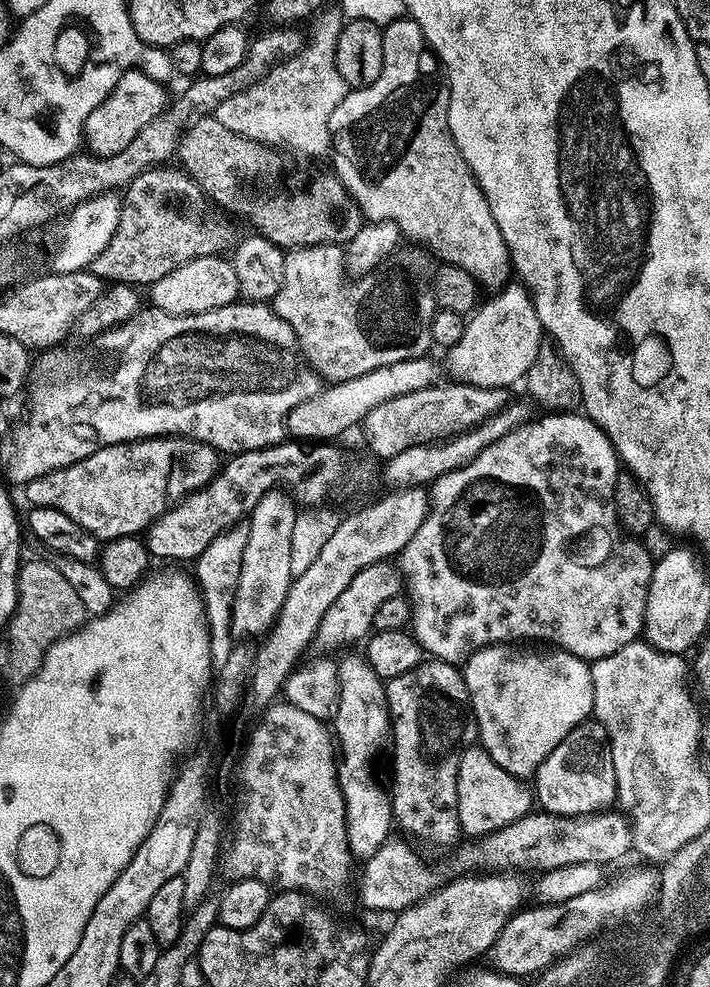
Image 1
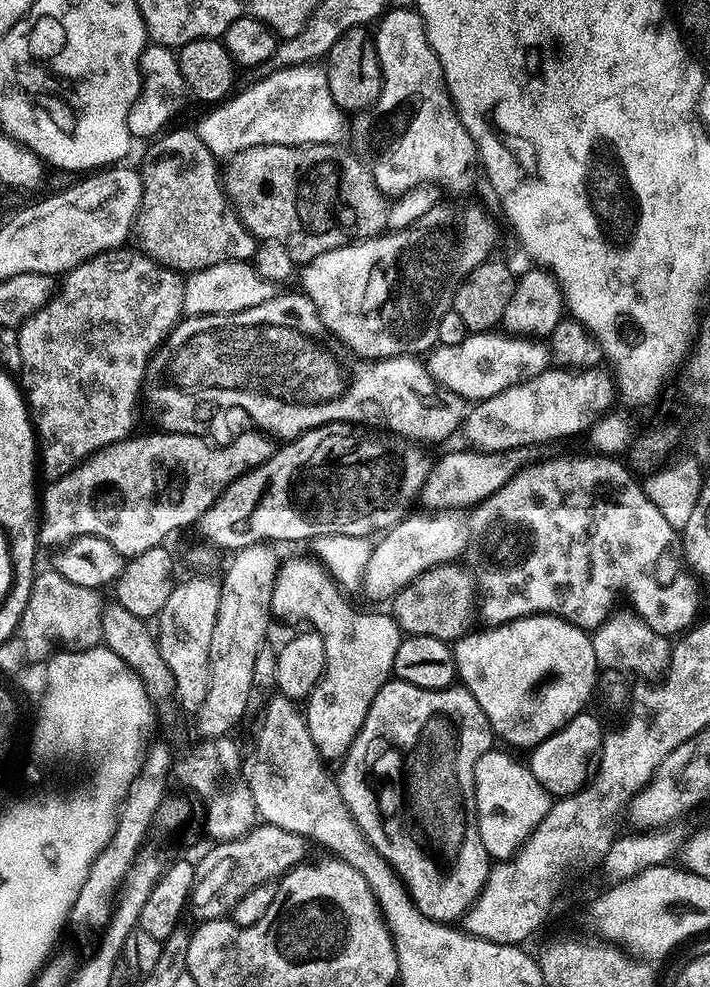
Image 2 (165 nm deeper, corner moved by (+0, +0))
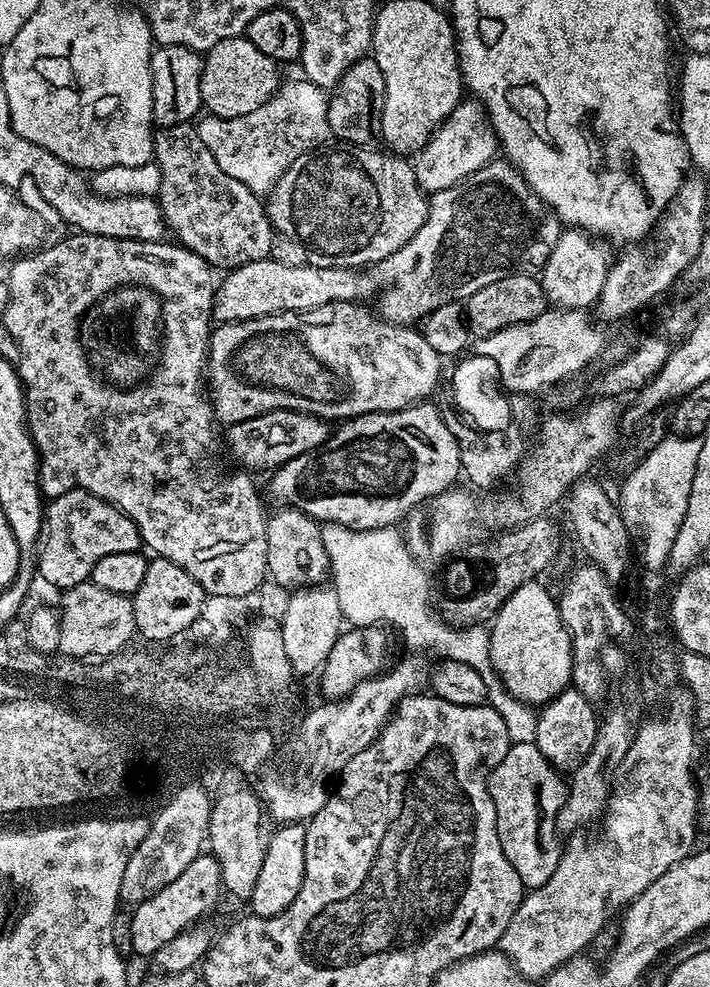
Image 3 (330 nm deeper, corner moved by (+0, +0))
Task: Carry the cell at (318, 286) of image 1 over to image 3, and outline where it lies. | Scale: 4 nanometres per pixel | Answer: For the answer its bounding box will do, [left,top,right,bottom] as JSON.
[378,158,550,326]

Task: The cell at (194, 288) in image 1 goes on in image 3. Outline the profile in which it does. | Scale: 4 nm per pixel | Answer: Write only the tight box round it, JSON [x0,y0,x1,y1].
[212,258,372,322]

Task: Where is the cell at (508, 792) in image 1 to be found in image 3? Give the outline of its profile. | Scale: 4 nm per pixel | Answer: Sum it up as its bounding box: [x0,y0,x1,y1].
[488,743,568,889]

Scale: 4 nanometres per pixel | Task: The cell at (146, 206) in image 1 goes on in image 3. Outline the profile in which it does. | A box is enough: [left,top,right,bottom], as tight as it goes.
[152,123,274,270]

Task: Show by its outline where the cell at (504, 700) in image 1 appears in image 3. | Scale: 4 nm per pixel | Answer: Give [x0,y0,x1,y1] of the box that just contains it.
[489,582,572,706]

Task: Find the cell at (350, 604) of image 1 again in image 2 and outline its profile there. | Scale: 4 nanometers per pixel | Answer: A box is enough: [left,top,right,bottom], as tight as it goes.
[363,508,472,598]

